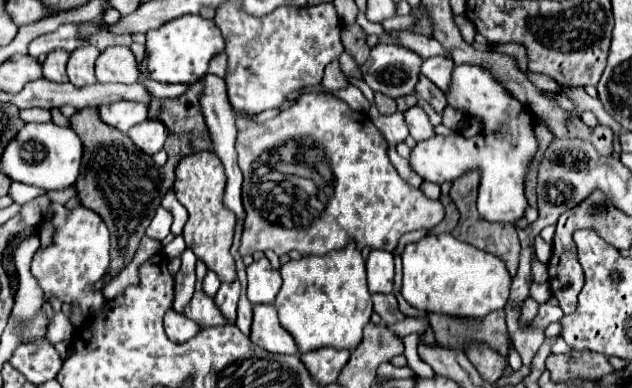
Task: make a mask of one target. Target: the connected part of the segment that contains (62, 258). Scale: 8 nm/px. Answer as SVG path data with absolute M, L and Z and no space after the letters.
M52 205L50 213L52 225L56 227L54 241L50 247L36 251L32 261L32 273L38 279L40 287L44 289L46 301L50 295L60 297L64 303L78 301L84 317L90 317L104 305L104 295L94 291L92 285L106 273L110 265L108 229L100 215L92 213L90 209L84 209L82 205L78 205L72 211L66 209L64 205Z

